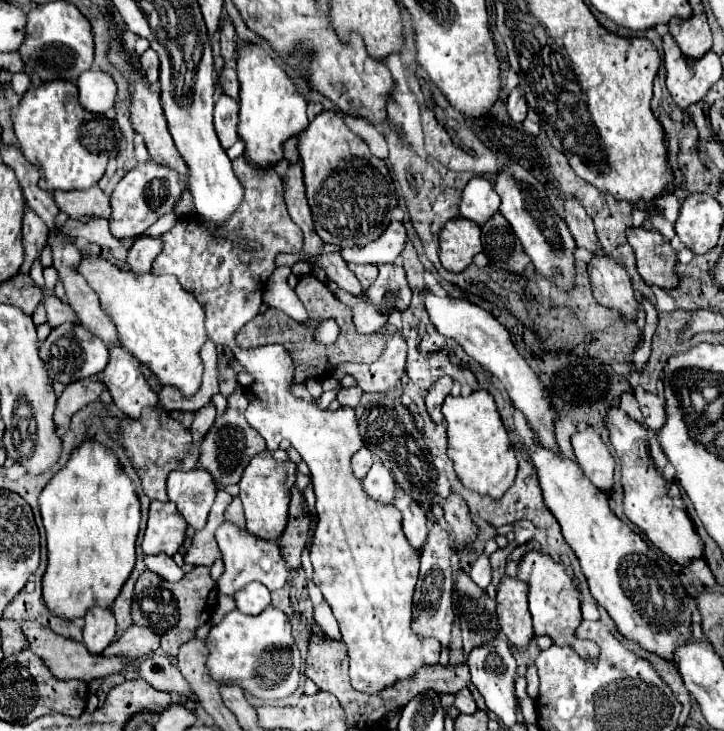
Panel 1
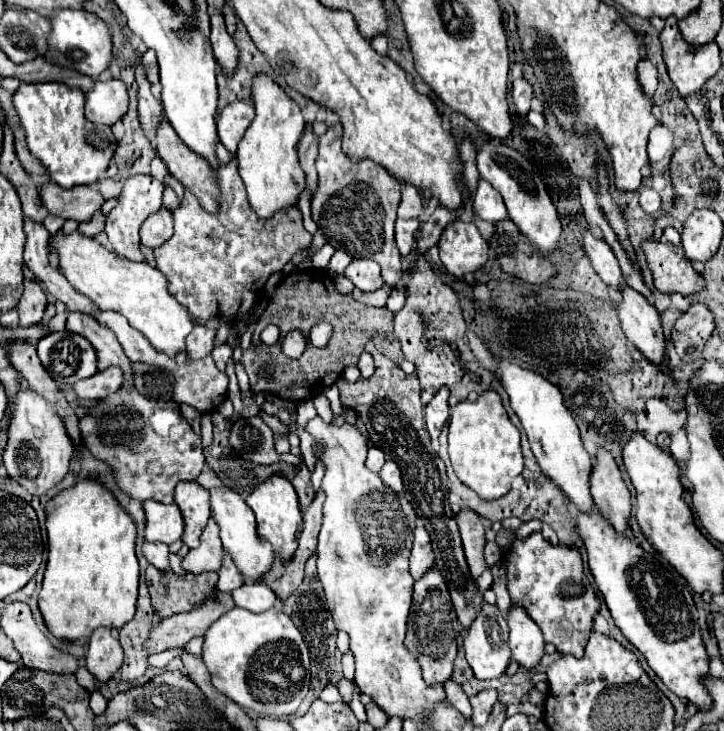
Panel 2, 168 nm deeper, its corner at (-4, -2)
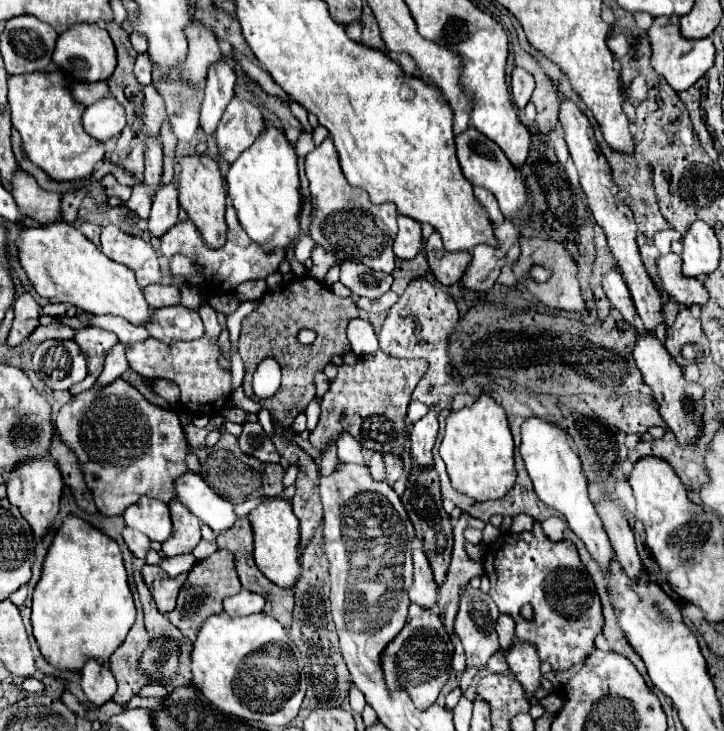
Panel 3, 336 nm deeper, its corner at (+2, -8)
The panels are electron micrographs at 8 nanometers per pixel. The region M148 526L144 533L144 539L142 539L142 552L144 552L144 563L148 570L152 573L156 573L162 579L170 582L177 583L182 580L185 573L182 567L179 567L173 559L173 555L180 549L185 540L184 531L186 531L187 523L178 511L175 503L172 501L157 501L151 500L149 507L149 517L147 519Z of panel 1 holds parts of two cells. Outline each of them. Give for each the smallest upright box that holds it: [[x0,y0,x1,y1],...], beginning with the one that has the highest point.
[[142,500,187,557],[144,553,185,583]]

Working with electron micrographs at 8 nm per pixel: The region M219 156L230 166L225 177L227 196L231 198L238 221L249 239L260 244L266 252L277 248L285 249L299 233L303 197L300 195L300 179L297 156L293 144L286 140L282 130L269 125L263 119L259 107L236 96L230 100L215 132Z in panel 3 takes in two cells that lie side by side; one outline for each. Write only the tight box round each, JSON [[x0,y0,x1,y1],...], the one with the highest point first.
[[215,96,265,164],[225,123,303,252]]

